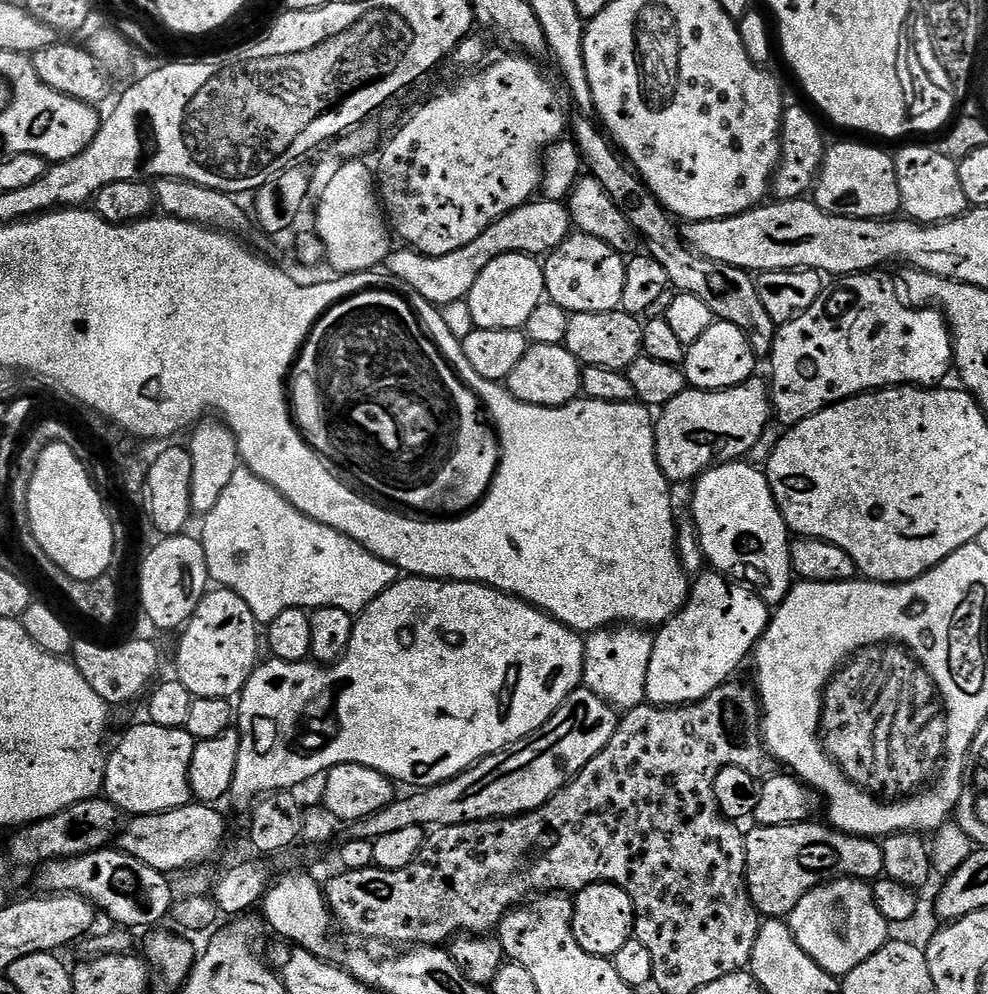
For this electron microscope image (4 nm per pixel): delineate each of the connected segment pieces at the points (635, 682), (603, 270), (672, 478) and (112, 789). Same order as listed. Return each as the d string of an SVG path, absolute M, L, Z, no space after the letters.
M609 626L587 633L583 687L598 694L598 698L617 710L637 708L645 703L646 674L650 670L653 639L653 633L640 626Z
M569 234L543 261L547 299L569 314L615 312L622 302L622 286L626 286L625 263L625 257L606 242L593 236Z
M753 378L745 384L717 392L707 392L691 386L685 387L684 392L678 394L678 398L670 398L670 402L659 409L655 417L658 466L664 477L673 485L679 486L687 480L695 481L703 472L707 472L717 464L736 462L747 457L758 442L758 438L762 438L765 429L770 426L773 414L770 384L767 379Z
M151 722L136 724L116 744L116 749L108 752L108 765L104 775L103 795L121 813L129 817L162 814L170 810L178 810L182 806L193 803L190 786L190 766L194 758L197 740L190 735L187 728L171 728L158 726Z

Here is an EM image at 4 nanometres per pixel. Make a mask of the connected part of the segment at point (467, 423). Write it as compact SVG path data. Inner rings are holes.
M362 290L362 291L361 291L361 292L360 292L360 293L359 293L359 294L358 294L358 295L356 295L356 296L349 296L349 297L348 297L348 299L347 299L347 300L344 300L344 301L343 301L343 302L341 302L341 303L340 303L340 304L335 304L335 306L334 306L334 307L332 307L332 308L331 308L331 310L330 310L330 311L328 311L328 312L326 312L326 313L324 313L324 315L323 315L323 316L321 316L321 318L320 318L320 321L318 321L318 322L317 322L317 324L316 324L316 325L315 325L315 326L314 326L314 327L313 327L313 328L312 328L312 332L311 332L311 334L309 334L309 335L308 335L308 339L307 339L307 340L305 340L305 341L304 341L304 346L303 346L303 348L301 348L301 350L300 350L300 354L299 354L299 356L297 356L297 358L296 358L296 362L295 362L295 364L293 364L293 365L292 365L292 370L291 370L291 373L290 373L290 408L291 408L291 411L292 411L292 412L293 412L293 413L294 413L294 423L295 423L295 425L296 425L296 427L297 427L297 428L299 428L299 429L300 429L300 431L301 431L301 433L302 433L302 435L303 435L303 437L304 437L304 439L305 439L305 440L307 440L307 441L309 441L309 442L310 442L310 443L311 443L311 445L312 445L312 447L313 447L313 448L315 448L315 449L316 449L316 451L317 451L317 452L319 452L319 453L320 453L320 455L321 455L321 457L323 457L323 459L324 459L324 460L325 460L325 461L328 461L328 462L331 462L331 463L332 463L332 464L333 464L333 465L335 465L335 467L336 467L336 468L337 468L337 469L340 469L340 468L345 468L345 470L346 470L346 471L348 471L348 472L349 472L349 474L350 474L350 475L352 475L352 476L353 476L353 478L354 478L354 479L356 479L356 480L357 480L357 482L356 482L356 481L355 481L355 483L356 483L356 484L357 484L357 485L359 485L359 487L360 487L360 488L361 488L361 489L364 489L364 488L369 488L369 490L368 490L368 489L364 489L364 490L367 490L367 491L368 491L368 492L369 492L369 493L372 493L372 492L377 492L377 494L378 494L378 495L380 495L380 496L385 496L385 498L386 498L386 499L388 499L388 500L389 500L389 501L388 501L388 500L385 500L385 501L387 501L387 503L388 503L388 504L389 504L389 505L392 505L392 506L397 506L397 505L396 505L396 504L401 504L401 506L402 506L402 507L404 507L404 508L401 508L401 509L404 509L404 510L411 510L411 511L412 511L412 512L413 512L413 513L416 513L416 514L424 514L424 513L420 513L420 512L452 512L452 513L451 513L451 514L462 514L462 513L465 513L465 512L466 512L466 511L467 511L467 510L468 510L468 509L470 509L470 510L471 510L471 509L473 509L473 508L475 508L475 507L477 507L477 505L479 505L479 504L480 504L480 503L481 503L481 501L482 501L482 493L484 493L484 484L488 484L488 476L492 476L492 464L496 464L496 444L492 444L492 437L493 437L493 436L494 436L494 435L495 435L495 434L496 434L496 433L495 433L495 431L493 431L493 429L492 429L492 428L491 428L491 427L490 427L490 429L488 429L488 431L487 431L487 432L484 432L484 430L485 430L485 428L487 428L487 427L489 427L489 426L490 426L490 424L489 424L489 421L488 421L488 420L487 420L487 419L485 419L485 417L484 417L484 416L483 416L483 415L482 415L482 405L481 405L481 402L480 402L480 400L479 400L479 398L478 398L478 397L477 397L477 396L475 396L475 395L474 395L474 394L473 394L473 393L472 393L472 391L470 391L470 389L468 389L468 388L466 388L466 387L461 387L461 388L460 388L460 387L461 387L461 383L460 383L460 379L459 379L459 378L458 378L458 377L457 377L457 376L456 376L456 371L454 371L454 369L453 369L453 368L452 368L452 367L450 367L450 366L449 366L449 364L447 364L447 363L446 363L446 361L445 361L445 360L444 360L444 355L442 355L442 353L441 353L441 352L439 352L439 350L438 350L438 349L436 349L436 343L434 343L434 342L433 342L433 340L431 340L431 338L429 338L429 336L428 336L428 334L427 334L427 332L425 332L425 331L424 331L424 329L423 329L423 328L421 328L421 326L420 326L420 323L418 323L418 322L417 322L417 321L416 321L416 315L414 315L414 314L413 314L413 312L412 312L412 308L411 308L411 306L410 306L410 305L408 305L408 304L407 304L407 303L406 303L406 302L402 302L402 298L401 298L401 297L400 297L400 296L398 296L398 295L396 295L396 293L395 293L395 291L391 291L391 292L377 292L377 291L375 291L375 290ZM336 388L344 388L344 389L342 389L342 390L341 390L341 392L340 392L340 393L338 393L338 394L337 394L337 396L336 396ZM432 388L457 388L457 389L459 389L459 388L460 388L460 389L459 389L459 391L460 391L460 428L459 428L459 426L458 426L458 425L456 425L456 420L455 420L455 418L454 418L454 417L452 417L452 412L451 412L451 410L450 410L450 409L448 409L448 400L447 400L447 398L446 398L446 397L444 397L444 396L439 396L439 394L438 394L438 393L436 393L436 392L435 392L435 390L434 390L434 389L432 389Z

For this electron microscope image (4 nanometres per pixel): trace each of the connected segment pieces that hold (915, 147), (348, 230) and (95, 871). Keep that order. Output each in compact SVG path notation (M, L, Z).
M912 144L894 156L900 191L900 207L907 219L917 224L941 224L967 212L970 205L966 190L962 190L960 165L955 159L940 152L939 147L927 148L924 144Z
M348 158L344 165L333 174L320 196L320 205L316 208L316 225L314 231L324 243L324 255L327 267L333 268L333 273L347 274L350 272L370 272L379 269L387 261L394 245L388 241L390 225L385 217L378 195L378 185L371 167L364 165L360 158Z
M119 847L99 848L84 856L71 856L65 860L50 860L40 865L35 873L36 884L44 894L75 894L104 912L113 920L113 925L124 930L136 928L155 929L164 919L169 919L174 908L172 884L169 873L154 870L146 862L138 862Z

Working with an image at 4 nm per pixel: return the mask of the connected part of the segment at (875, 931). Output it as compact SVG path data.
M845 878L820 884L814 890L810 890L810 894L806 894L806 898L798 902L798 906L794 906L792 915L787 917L786 923L792 929L798 946L802 946L802 950L806 950L806 954L810 954L814 962L821 964L830 975L837 978L844 977L847 972L854 970L854 966L866 962L870 954L874 954L890 939L888 919L880 913L878 906L874 906L872 889L862 880Z

